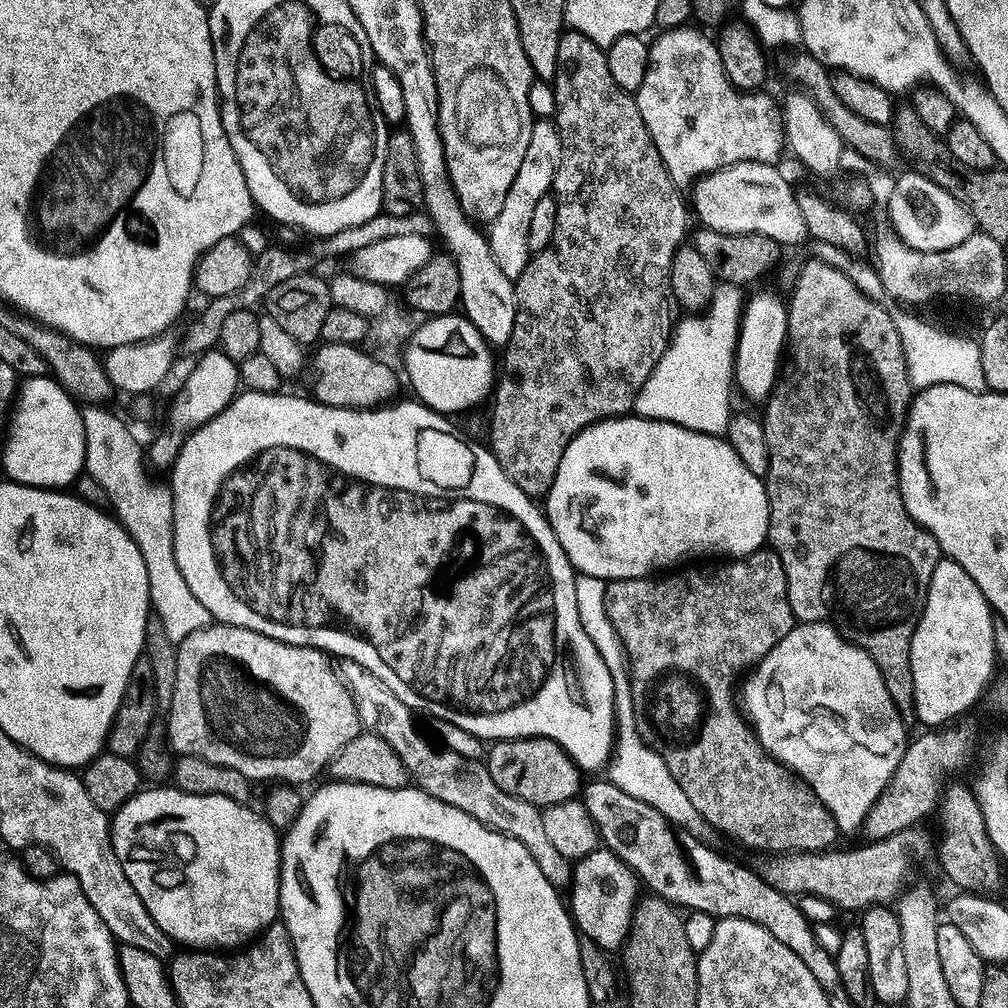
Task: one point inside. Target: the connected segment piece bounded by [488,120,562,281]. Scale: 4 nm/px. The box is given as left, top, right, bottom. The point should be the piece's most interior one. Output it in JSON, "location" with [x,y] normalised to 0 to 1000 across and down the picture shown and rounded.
{"location":[505,238]}

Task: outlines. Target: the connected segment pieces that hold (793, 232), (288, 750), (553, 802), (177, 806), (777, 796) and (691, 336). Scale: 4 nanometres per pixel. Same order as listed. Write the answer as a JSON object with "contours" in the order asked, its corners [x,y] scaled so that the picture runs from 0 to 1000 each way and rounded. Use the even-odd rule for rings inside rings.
{"contours":[[[[736,162],[720,167],[693,180],[687,195],[688,208],[692,210],[696,222],[703,228],[722,233],[756,233],[773,240],[778,246],[790,244],[803,237],[803,230],[794,207],[789,186],[780,181],[769,164]]],[[[212,619],[196,629],[190,629],[176,642],[177,653],[177,677],[174,678],[173,692],[168,699],[167,726],[165,732],[170,745],[180,750],[198,751],[210,759],[224,760],[234,764],[246,774],[270,774],[269,776],[281,776],[283,779],[301,780],[313,773],[319,766],[324,767],[329,761],[329,754],[342,740],[358,729],[359,719],[356,712],[356,704],[353,702],[352,692],[343,682],[340,674],[335,670],[334,664],[329,664],[326,652],[316,647],[314,643],[294,643],[291,639],[281,639],[272,633],[258,630],[254,626],[243,623],[228,622],[226,620]]],[[[497,734],[487,739],[482,757],[495,783],[537,804],[570,794],[577,786],[575,761],[562,748],[560,741],[549,734]]],[[[151,780],[151,783],[141,784],[133,792],[129,792],[129,796],[125,796],[125,800],[120,802],[113,807],[110,811],[110,822],[111,822],[111,835],[112,841],[116,845],[117,854],[121,857],[121,862],[124,863],[126,871],[129,873],[133,882],[137,885],[137,890],[141,891],[141,896],[145,899],[145,903],[149,905],[149,911],[156,916],[161,924],[163,924],[169,932],[174,934],[176,938],[182,938],[184,937],[184,941],[187,942],[234,942],[239,938],[245,938],[247,935],[253,934],[261,925],[263,925],[266,920],[269,920],[277,912],[278,906],[278,881],[279,881],[279,869],[278,869],[278,843],[280,840],[280,835],[277,826],[274,822],[263,813],[257,805],[249,806],[251,803],[249,801],[237,798],[236,796],[228,796],[228,792],[216,792],[215,790],[193,790],[192,788],[185,788],[180,786],[178,782],[174,780],[168,780],[168,782],[163,782],[167,780]]],[[[757,544],[749,548],[746,552],[741,552],[737,556],[726,556],[718,562],[710,563],[694,563],[692,565],[683,565],[677,569],[674,567],[668,568],[667,573],[655,575],[659,573],[646,573],[639,572],[637,574],[621,574],[606,576],[602,580],[601,599],[602,609],[611,624],[618,641],[620,642],[621,649],[624,652],[625,673],[627,674],[628,690],[631,694],[641,691],[642,688],[651,691],[651,714],[659,722],[667,722],[673,726],[679,726],[686,721],[696,721],[694,726],[683,726],[678,732],[673,732],[667,735],[660,743],[657,749],[662,756],[667,770],[672,774],[673,778],[677,780],[681,790],[685,793],[690,806],[694,808],[699,816],[706,820],[708,819],[712,824],[722,828],[728,829],[736,833],[737,837],[752,845],[762,845],[766,849],[782,848],[790,846],[799,847],[814,847],[824,844],[830,837],[833,831],[833,824],[827,811],[819,804],[818,798],[812,793],[807,787],[806,782],[797,775],[795,771],[790,770],[789,767],[783,765],[778,758],[771,756],[755,739],[754,734],[751,733],[748,724],[741,716],[741,713],[734,705],[734,700],[730,691],[728,692],[728,685],[732,683],[734,672],[732,671],[739,667],[749,664],[755,656],[768,645],[774,637],[779,636],[780,633],[791,622],[792,616],[787,609],[787,602],[783,595],[783,581],[782,574],[780,573],[779,563],[776,562],[776,556],[770,548],[764,544]],[[690,682],[694,683],[701,690],[700,702],[703,705],[702,709],[697,710],[698,698],[694,694],[694,687]]],[[[717,281],[699,313],[683,313],[672,320],[665,345],[631,397],[629,407],[636,416],[660,418],[701,433],[721,432],[728,412],[725,399],[740,305],[737,292],[735,285]]]]}

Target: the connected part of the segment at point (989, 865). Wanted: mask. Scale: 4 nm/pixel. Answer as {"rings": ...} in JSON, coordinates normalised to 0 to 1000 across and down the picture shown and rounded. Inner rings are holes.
{"rings":[[[946,778],[941,783],[940,781],[938,783],[936,792],[934,793],[934,799],[931,803],[931,811],[933,810],[933,815],[935,817],[935,835],[931,837],[931,845],[933,841],[933,857],[937,861],[937,865],[939,871],[950,881],[951,884],[954,885],[975,885],[978,887],[986,887],[988,883],[992,882],[994,879],[994,869],[996,867],[994,863],[995,854],[989,845],[988,841],[985,839],[985,836],[982,835],[980,820],[978,819],[977,810],[974,808],[973,801],[970,800],[969,792],[967,785],[960,779],[960,781],[954,778]]]}

